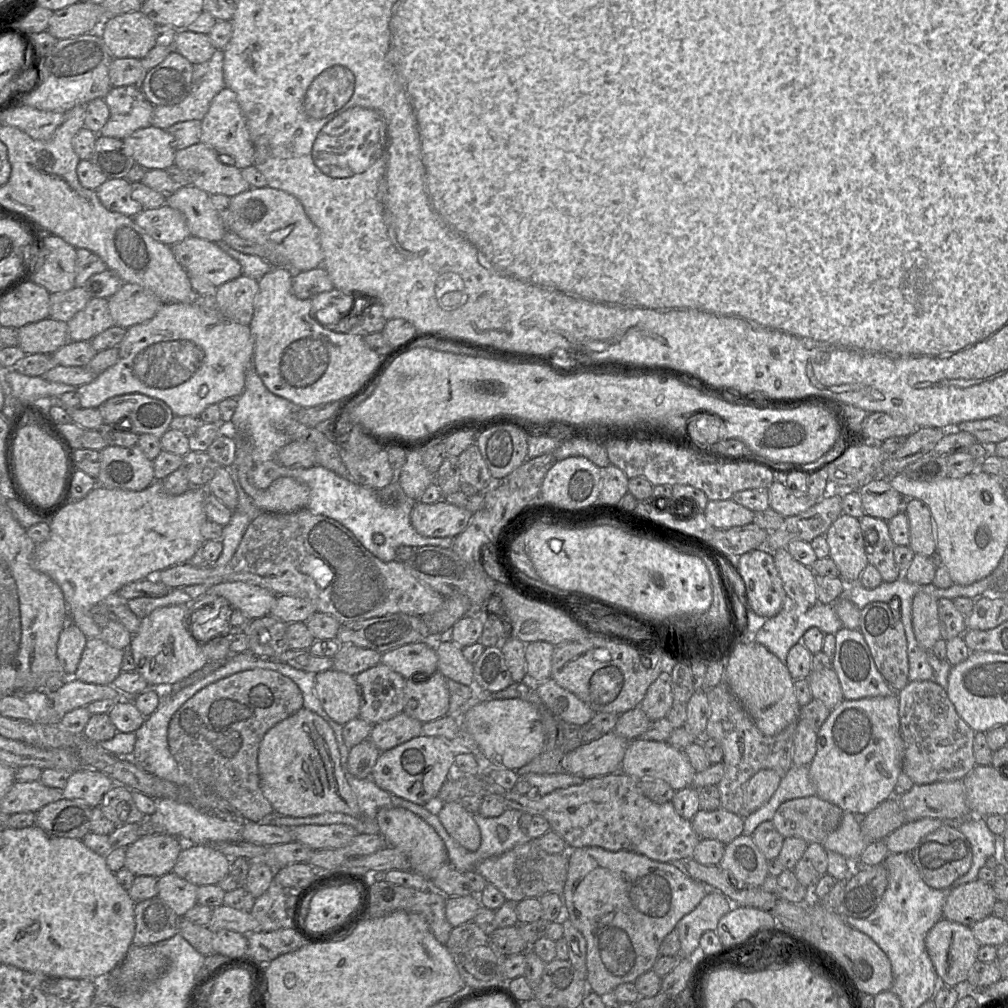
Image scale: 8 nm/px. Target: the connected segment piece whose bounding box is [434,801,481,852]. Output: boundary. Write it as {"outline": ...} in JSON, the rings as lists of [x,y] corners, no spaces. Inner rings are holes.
{"outline":[[[459,801],[437,804],[436,814],[447,833],[462,847],[474,852],[481,844],[480,829]]]}

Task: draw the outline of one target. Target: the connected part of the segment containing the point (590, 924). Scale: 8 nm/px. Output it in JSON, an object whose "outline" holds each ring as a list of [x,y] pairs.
{"outline":[[[589,846],[569,849],[568,851],[568,871],[563,889],[565,906],[568,917],[573,925],[584,936],[586,948],[586,980],[588,990],[593,991],[602,997],[611,997],[614,989],[623,983],[634,982],[639,976],[652,969],[655,961],[659,957],[659,947],[664,937],[670,933],[676,924],[688,913],[696,908],[710,889],[703,883],[691,878],[677,863],[665,863],[652,860],[645,855],[635,852],[619,850],[609,851],[601,847]]]}

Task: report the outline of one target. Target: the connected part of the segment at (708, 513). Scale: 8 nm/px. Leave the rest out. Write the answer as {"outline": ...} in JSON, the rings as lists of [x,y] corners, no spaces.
{"outline":[[[709,500],[704,515],[710,525],[716,529],[728,529],[753,523],[752,510],[729,500]]]}

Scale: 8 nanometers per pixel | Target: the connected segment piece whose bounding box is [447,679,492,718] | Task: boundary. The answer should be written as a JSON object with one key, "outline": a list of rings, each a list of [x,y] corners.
{"outline":[[[447,679],[450,695],[448,715],[461,718],[474,705],[492,700],[492,692],[483,689],[474,682],[471,685],[463,685]]]}

